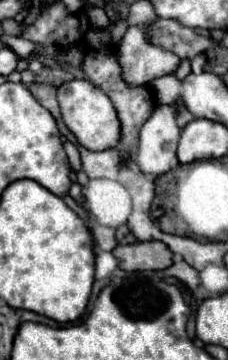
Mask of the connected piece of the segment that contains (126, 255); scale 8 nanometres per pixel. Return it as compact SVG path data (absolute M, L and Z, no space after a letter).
M136 242L136 244L118 244L112 250L118 266L124 272L140 270L164 270L172 266L172 252L164 242Z

